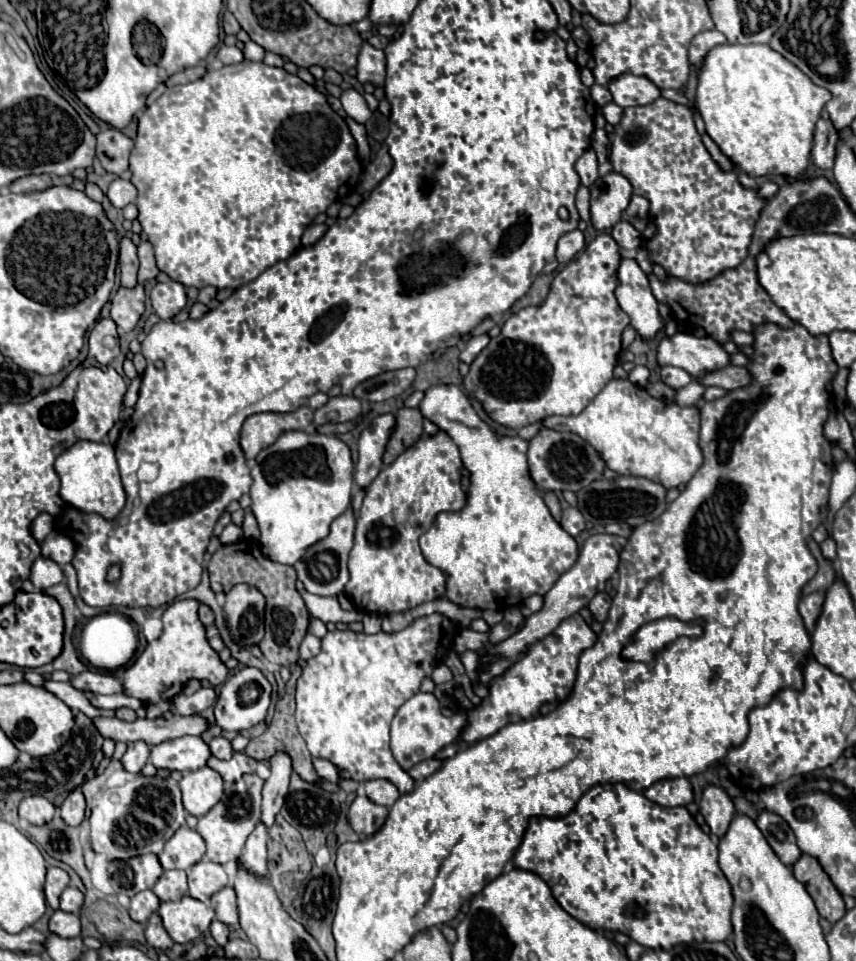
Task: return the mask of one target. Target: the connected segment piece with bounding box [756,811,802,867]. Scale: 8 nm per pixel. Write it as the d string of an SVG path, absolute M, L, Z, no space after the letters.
M762 811L760 817L756 819L756 825L764 833L766 841L770 843L770 847L774 849L778 859L784 865L792 867L794 861L798 861L798 857L802 855L802 851L798 849L796 837L794 837L792 829L788 827L788 823L770 811Z

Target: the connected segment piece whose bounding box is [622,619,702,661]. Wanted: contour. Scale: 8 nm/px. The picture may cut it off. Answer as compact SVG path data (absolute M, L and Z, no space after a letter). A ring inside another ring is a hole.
M658 619L638 629L632 641L626 645L622 655L632 661L650 661L654 653L662 651L668 643L676 641L682 635L698 637L702 633L700 621L682 623L678 619Z

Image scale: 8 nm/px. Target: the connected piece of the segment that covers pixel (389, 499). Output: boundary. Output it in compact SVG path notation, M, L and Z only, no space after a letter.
M438 431L434 437L420 437L366 487L348 561L350 581L344 589L358 611L404 613L444 595L446 575L422 557L418 537L430 529L438 513L460 511L466 505L466 493L460 489L460 469L458 447L446 433Z

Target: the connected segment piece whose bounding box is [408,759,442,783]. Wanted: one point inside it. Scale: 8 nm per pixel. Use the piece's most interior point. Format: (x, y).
(424, 769)

